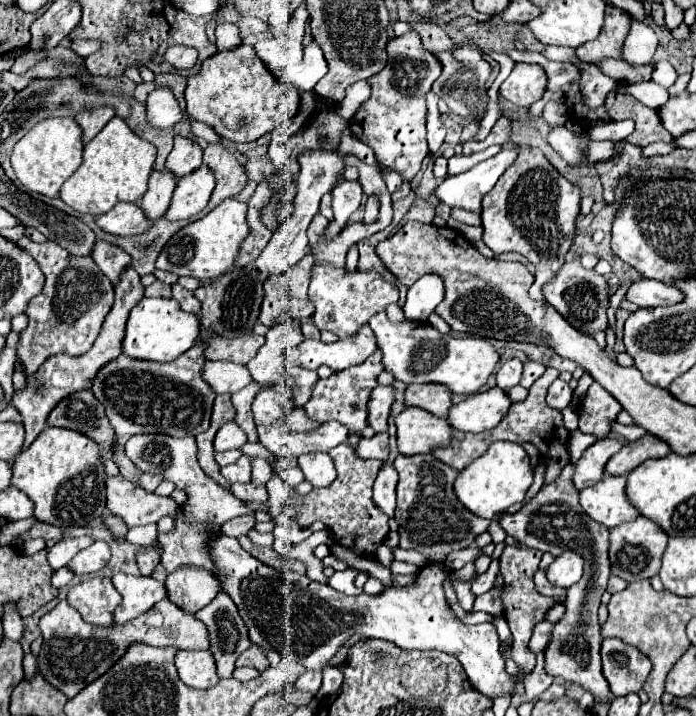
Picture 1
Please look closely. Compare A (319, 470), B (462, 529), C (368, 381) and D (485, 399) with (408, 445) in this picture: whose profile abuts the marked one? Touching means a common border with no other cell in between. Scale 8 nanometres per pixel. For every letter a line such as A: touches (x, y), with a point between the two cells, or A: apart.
A: apart
B: touches (415, 454)
C: apart
D: touches (449, 425)

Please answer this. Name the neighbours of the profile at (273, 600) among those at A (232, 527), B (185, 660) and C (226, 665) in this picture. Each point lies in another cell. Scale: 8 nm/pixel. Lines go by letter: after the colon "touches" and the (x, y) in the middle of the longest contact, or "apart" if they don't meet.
A: touches (228, 535)
B: apart
C: touches (240, 616)

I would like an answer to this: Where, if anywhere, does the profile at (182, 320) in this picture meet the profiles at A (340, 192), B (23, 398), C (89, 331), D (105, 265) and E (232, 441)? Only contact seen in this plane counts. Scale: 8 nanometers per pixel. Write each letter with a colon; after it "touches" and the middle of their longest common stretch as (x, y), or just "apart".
A: apart
B: touches (125, 324)
C: apart
D: apart
E: apart

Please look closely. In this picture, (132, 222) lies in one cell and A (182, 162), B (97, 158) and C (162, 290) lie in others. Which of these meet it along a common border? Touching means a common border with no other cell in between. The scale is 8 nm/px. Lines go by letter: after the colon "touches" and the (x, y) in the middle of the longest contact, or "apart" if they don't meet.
A: apart
B: touches (114, 206)
C: apart

